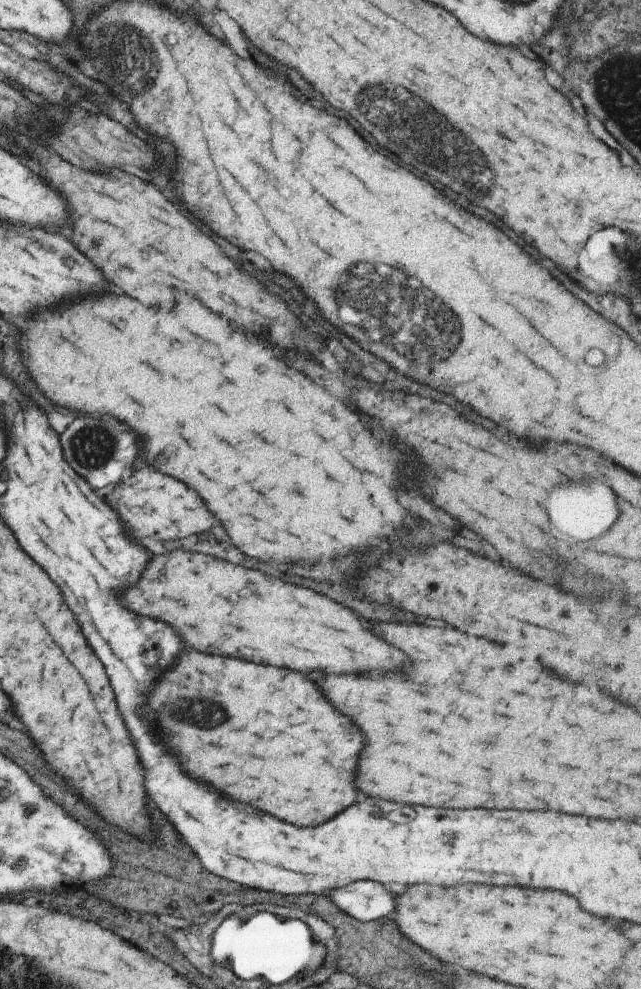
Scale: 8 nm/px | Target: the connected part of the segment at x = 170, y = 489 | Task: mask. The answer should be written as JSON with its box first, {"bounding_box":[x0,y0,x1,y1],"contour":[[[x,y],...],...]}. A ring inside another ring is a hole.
{"bounding_box":[111,468,213,540],"contour":[[[139,468],[135,470],[123,484],[123,498],[127,504],[127,512],[131,516],[123,516],[121,508],[121,482],[115,484],[111,492],[111,508],[117,512],[117,516],[123,522],[123,530],[129,538],[141,540],[141,538],[155,538],[159,540],[175,540],[185,538],[197,532],[205,532],[213,524],[213,516],[205,510],[203,502],[189,490],[183,482],[177,482],[169,476],[163,476],[151,468]],[[169,530],[169,532],[167,532]]]}

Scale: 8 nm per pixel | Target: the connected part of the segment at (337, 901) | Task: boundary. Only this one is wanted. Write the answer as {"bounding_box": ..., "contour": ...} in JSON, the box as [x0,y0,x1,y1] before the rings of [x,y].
{"bounding_box":[329,882,393,921],"contour":[[[353,882],[329,892],[329,900],[357,921],[375,920],[393,910],[391,894],[377,882]]]}

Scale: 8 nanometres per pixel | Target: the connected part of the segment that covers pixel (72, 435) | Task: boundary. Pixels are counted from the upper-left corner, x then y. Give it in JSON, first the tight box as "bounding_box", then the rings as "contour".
{"bounding_box":[59,416,137,488],"contour":[[[79,416],[75,418],[61,434],[59,434],[61,450],[65,462],[91,486],[91,488],[103,488],[107,484],[115,484],[121,476],[123,468],[133,462],[137,446],[135,440],[125,434],[117,432],[117,422],[109,418],[93,418],[93,416]]]}

